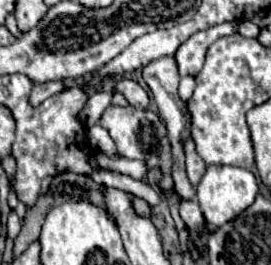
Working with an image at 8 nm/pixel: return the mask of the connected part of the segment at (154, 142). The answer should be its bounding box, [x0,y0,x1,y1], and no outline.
[99,105,173,189]

